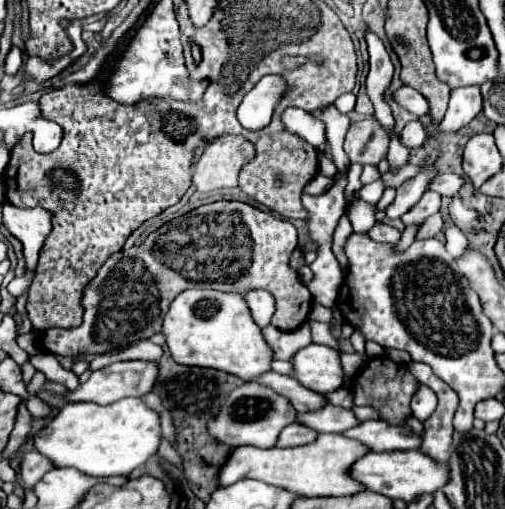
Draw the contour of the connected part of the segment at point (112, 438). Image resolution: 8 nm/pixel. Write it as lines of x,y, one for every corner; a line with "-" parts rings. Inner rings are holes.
123,398
109,406
91,402
65,404
45,426
33,434
35,450
55,466
71,466
95,478
129,474
145,464
159,448
159,414
149,410
139,398

